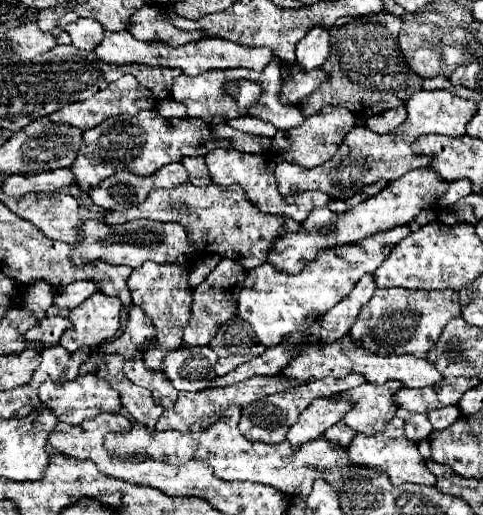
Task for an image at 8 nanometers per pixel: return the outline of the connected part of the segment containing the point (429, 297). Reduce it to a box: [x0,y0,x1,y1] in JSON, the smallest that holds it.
[351,288,461,358]

